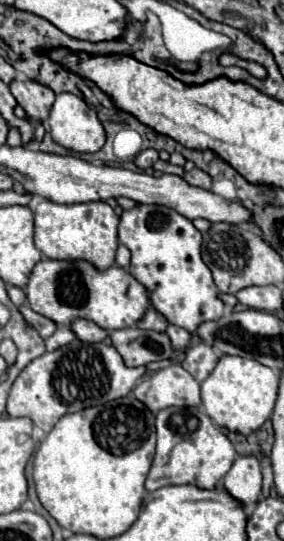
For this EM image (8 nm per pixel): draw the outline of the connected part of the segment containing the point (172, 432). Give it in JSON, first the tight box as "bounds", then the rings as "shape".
{"bounds":[146,407,236,491],"shape":[[[200,407],[162,409],[156,415],[156,433],[156,455],[146,477],[148,491],[156,491],[166,485],[196,485],[200,489],[216,489],[236,459],[234,445]]]}

